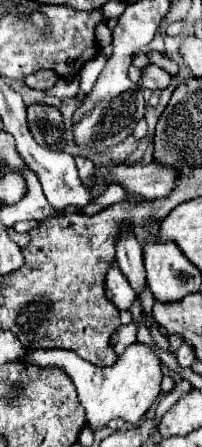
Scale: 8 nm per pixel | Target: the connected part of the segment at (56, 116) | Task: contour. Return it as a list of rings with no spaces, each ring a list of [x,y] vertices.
[[[30,104],[26,114],[30,134],[42,148],[62,150],[66,146],[66,126],[58,108],[46,104]]]

